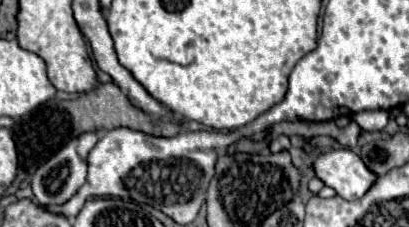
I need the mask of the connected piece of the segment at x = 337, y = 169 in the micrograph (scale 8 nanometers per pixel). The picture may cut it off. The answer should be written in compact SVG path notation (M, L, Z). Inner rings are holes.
M351 149L327 151L317 155L317 159L313 161L313 171L317 179L335 189L339 197L349 201L363 197L375 181L375 175Z

